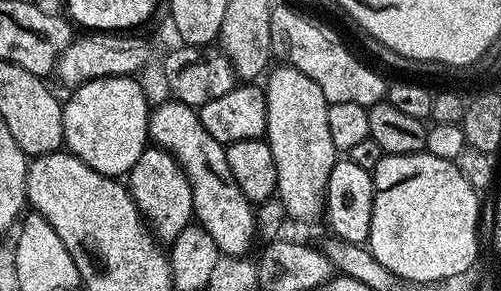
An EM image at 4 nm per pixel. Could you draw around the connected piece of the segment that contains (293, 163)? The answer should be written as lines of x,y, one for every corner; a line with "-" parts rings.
287,65
276,66
271,68
267,76
266,86
266,141
274,153
278,173
276,195
292,219
316,219
319,215
321,218
326,211
330,169
334,169
338,158
334,141
330,141
330,125
326,121
329,103
326,97
322,97
322,89
318,89
318,85
314,85
306,73

